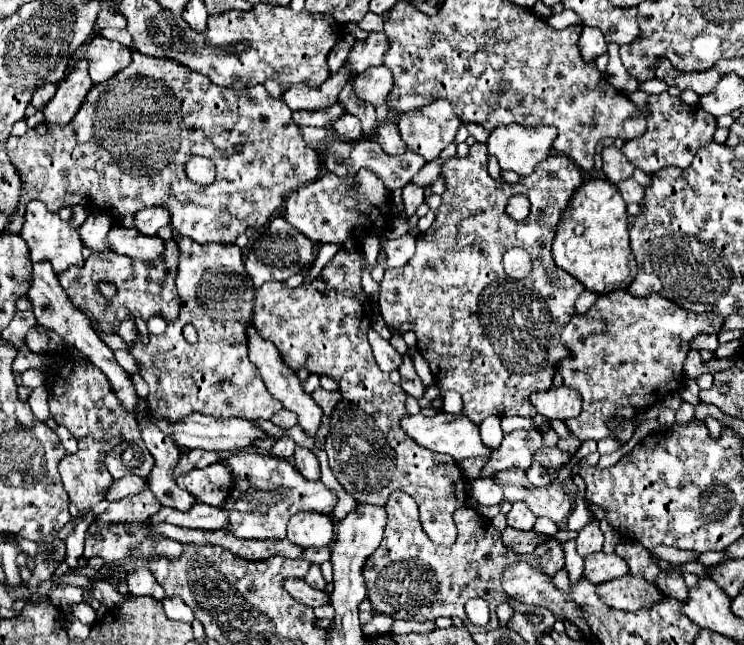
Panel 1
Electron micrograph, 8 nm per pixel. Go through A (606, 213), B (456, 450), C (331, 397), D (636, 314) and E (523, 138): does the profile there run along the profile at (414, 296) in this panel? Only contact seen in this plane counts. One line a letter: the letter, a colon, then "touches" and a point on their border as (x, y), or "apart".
A: touches (554, 238)
B: touches (469, 419)
C: apart
D: touches (564, 342)
E: touches (535, 166)

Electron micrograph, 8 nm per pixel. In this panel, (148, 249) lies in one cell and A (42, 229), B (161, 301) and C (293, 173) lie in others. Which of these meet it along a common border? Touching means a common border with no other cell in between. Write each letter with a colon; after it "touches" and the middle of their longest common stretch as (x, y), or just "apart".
A: apart
B: touches (139, 259)
C: touches (124, 226)

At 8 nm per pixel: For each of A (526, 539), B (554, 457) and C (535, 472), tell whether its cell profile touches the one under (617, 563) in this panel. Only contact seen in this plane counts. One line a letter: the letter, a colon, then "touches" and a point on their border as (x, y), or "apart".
A: apart
B: apart
C: apart

